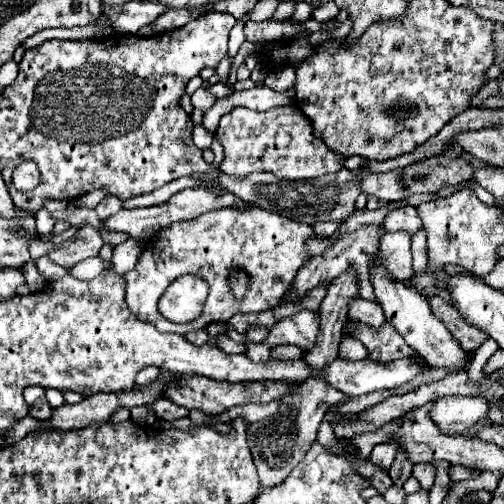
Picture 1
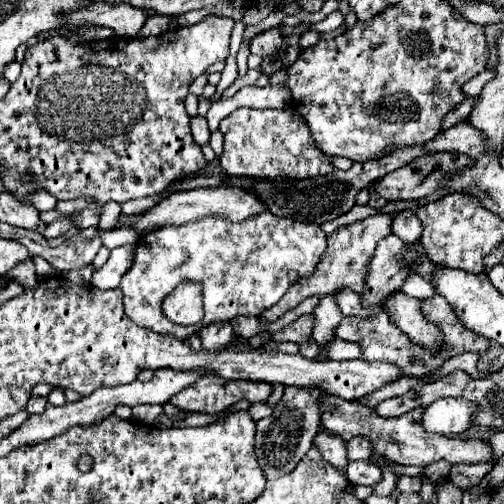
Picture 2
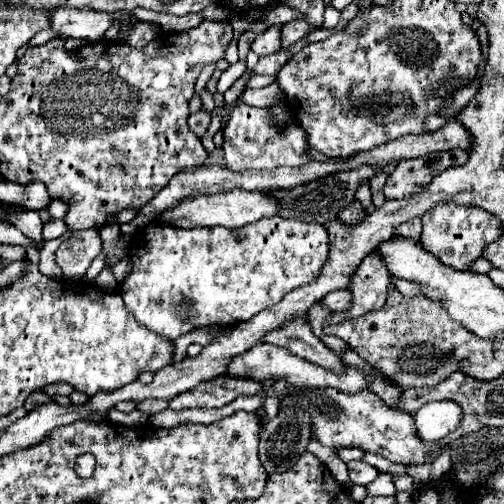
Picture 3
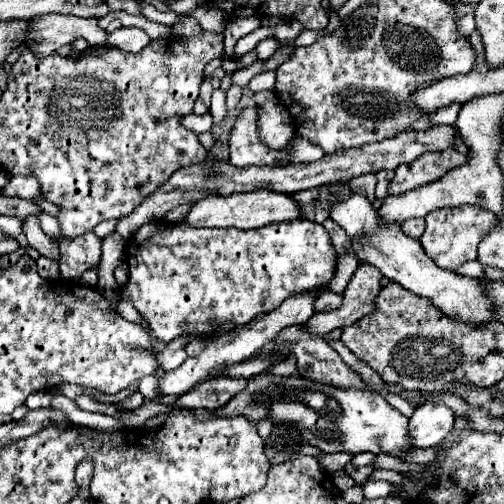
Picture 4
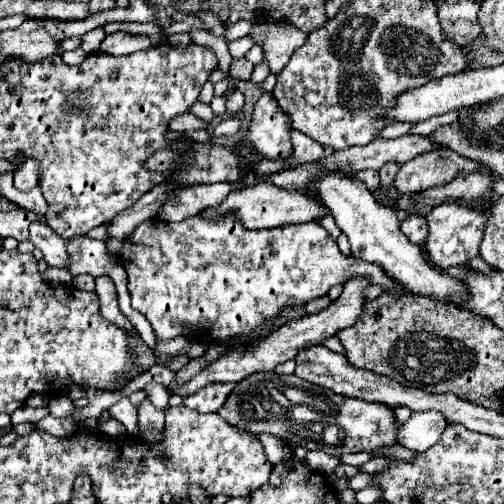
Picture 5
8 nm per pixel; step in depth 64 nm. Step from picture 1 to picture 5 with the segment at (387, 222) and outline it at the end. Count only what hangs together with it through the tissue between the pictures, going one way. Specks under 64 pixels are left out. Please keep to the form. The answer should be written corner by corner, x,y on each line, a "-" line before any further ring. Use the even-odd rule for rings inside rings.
408,216
402,220
400,224
400,230
408,236
410,242
422,246
426,236
428,236
428,224
426,224
426,218
424,216

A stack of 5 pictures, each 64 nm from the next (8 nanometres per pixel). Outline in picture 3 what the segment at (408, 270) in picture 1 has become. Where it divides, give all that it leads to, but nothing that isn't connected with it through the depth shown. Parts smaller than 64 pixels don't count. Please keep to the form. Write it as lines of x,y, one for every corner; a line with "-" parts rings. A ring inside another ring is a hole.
372,252
362,260
360,268
350,280
350,292
352,292
350,308
344,312
334,312
334,316
328,318
326,326
342,324
344,320
352,320
370,310
378,310
384,304
390,286
392,280
390,280
390,272
384,266
384,260
380,260
380,256

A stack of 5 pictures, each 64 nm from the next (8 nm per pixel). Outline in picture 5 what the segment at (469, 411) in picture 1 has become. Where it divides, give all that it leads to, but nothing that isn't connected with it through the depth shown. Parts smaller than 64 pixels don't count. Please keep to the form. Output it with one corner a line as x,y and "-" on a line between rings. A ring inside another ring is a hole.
414,412
406,424
398,428
396,442
414,452
432,448
446,428
446,418
440,412

